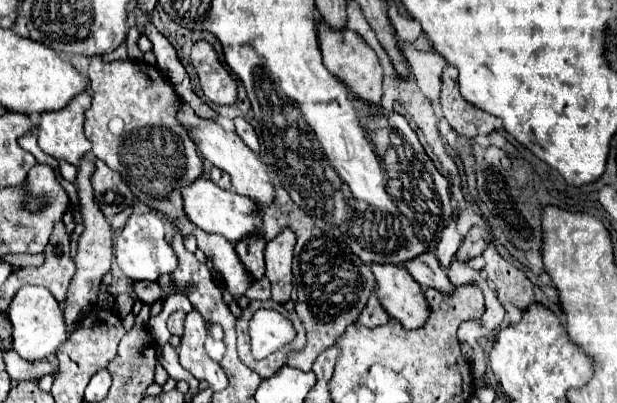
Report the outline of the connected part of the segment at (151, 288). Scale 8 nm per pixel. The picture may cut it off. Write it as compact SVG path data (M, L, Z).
M132 282L132 290L142 302L148 302L148 304L164 298L164 294L162 294L162 290L156 282L154 284L150 284L150 282Z

